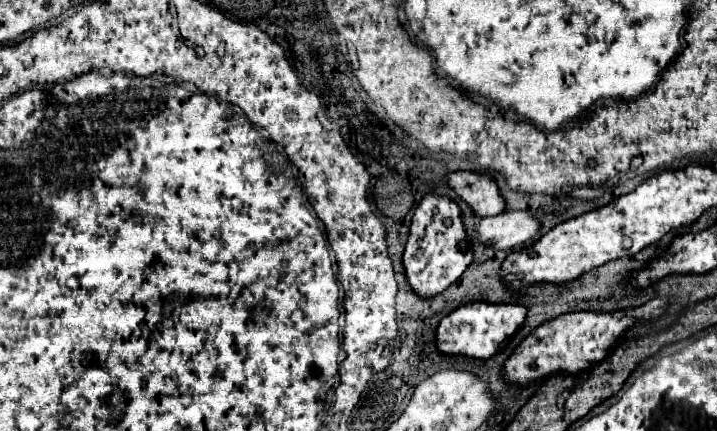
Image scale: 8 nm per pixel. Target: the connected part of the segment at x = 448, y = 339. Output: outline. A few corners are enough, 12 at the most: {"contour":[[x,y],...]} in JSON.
{"contour":[[470,303],[436,329],[444,355],[490,359],[526,307]]}

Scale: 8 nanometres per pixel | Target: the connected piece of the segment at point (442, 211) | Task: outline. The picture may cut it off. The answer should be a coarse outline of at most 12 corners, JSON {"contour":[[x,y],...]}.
{"contour":[[422,199],[402,263],[412,291],[440,295],[472,263],[460,209]]}

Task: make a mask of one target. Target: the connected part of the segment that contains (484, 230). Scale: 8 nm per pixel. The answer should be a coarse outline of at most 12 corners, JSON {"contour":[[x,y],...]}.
{"contour":[[530,211],[480,219],[478,239],[510,251],[540,229]]}

